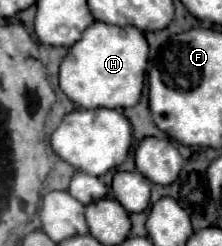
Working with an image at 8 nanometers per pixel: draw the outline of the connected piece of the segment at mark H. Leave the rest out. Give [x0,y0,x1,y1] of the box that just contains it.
[60,22,148,108]

